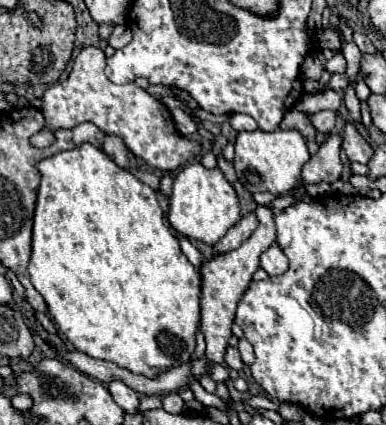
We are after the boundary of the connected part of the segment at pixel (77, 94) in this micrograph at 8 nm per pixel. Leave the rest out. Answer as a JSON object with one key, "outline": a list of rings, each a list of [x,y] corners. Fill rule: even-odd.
{"outline":[[[83,48],[81,54],[75,58],[73,70],[69,74],[69,78],[65,82],[57,82],[51,88],[45,90],[43,94],[43,104],[41,104],[41,112],[45,116],[45,126],[53,126],[53,130],[67,130],[67,128],[75,128],[83,122],[93,122],[97,124],[105,134],[117,134],[125,140],[127,148],[143,158],[151,168],[163,170],[163,172],[171,172],[177,170],[179,166],[183,166],[191,156],[195,156],[201,148],[197,142],[187,140],[185,136],[181,136],[175,130],[171,112],[167,110],[165,104],[161,104],[157,98],[153,98],[147,90],[139,88],[137,84],[113,84],[107,76],[105,76],[105,54],[101,48]]]}

